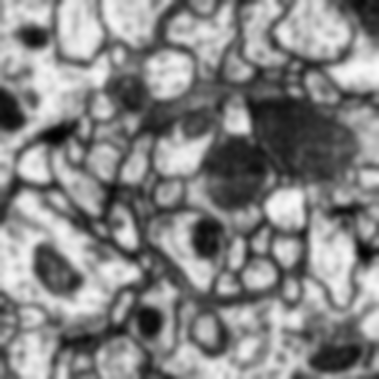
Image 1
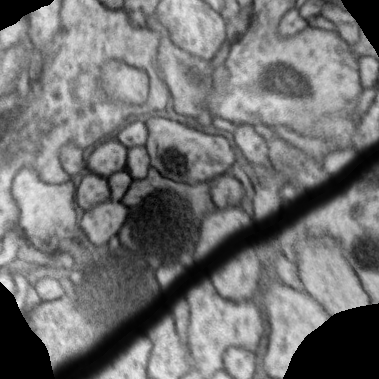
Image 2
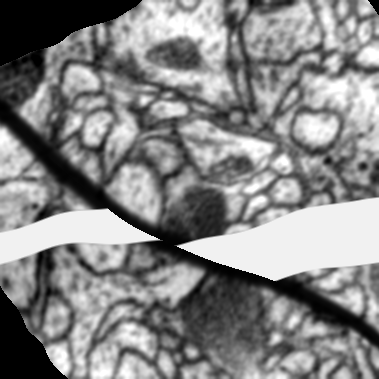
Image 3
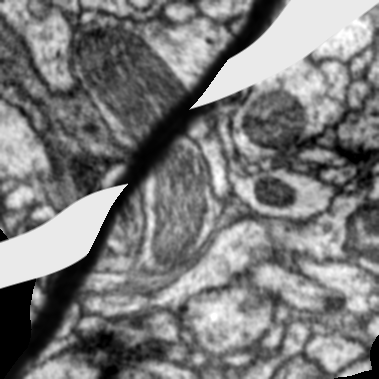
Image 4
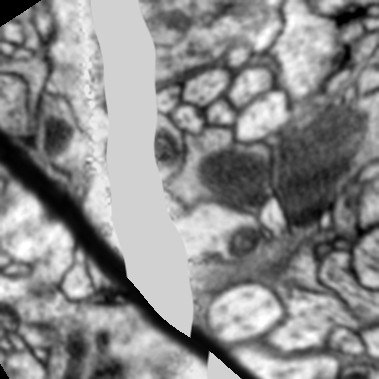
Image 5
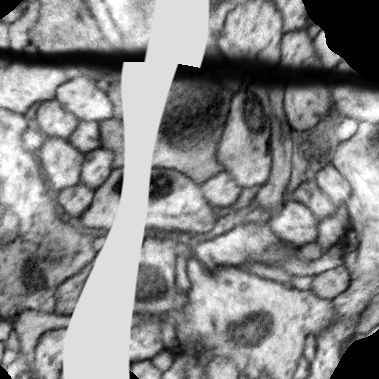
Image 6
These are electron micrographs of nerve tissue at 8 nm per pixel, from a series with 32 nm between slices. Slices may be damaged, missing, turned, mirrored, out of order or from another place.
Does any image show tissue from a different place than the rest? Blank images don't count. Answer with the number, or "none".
4

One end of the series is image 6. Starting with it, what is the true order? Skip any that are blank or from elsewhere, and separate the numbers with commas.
6, 5, 1, 2, 3

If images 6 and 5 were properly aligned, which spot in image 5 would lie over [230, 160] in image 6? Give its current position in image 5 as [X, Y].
[200, 211]

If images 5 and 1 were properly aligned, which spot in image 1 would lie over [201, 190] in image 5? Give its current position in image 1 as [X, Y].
[202, 186]

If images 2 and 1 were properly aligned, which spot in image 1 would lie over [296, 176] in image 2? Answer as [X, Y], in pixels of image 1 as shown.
[89, 184]

